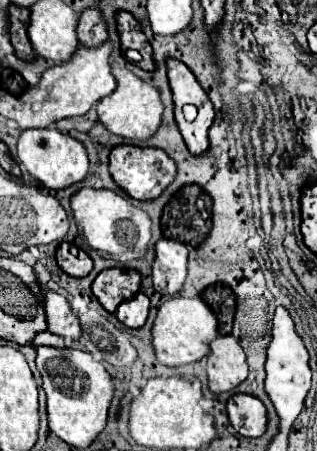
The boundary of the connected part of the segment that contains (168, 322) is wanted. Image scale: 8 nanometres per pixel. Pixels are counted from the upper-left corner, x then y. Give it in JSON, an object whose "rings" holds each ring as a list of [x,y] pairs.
{"rings":[[[174,296],[158,308],[158,316],[152,326],[152,346],[156,350],[156,360],[164,366],[184,366],[196,362],[208,354],[208,346],[218,336],[218,330],[216,316],[200,298]]]}

